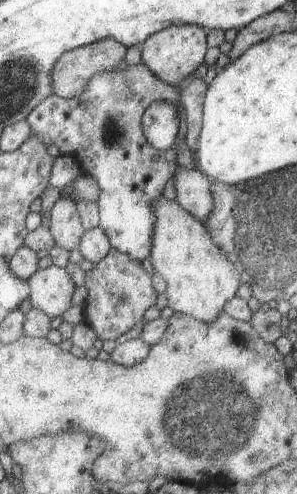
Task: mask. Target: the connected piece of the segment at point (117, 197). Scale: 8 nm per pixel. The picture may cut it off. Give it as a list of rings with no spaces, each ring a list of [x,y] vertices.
[[[140,62],[137,65],[128,65],[123,70],[98,73],[92,77],[91,84],[79,97],[67,99],[54,94],[42,101],[27,118],[33,134],[36,133],[48,146],[56,143],[62,154],[74,154],[84,164],[84,172],[90,173],[100,183],[101,197],[98,204],[101,227],[110,237],[114,248],[129,254],[132,260],[139,263],[150,258],[153,253],[157,218],[151,202],[164,194],[168,180],[179,170],[179,154],[176,148],[178,143],[168,150],[158,150],[149,143],[144,132],[143,116],[148,107],[159,100],[174,102],[178,106],[183,102],[180,85],[164,82],[146,63]]]

